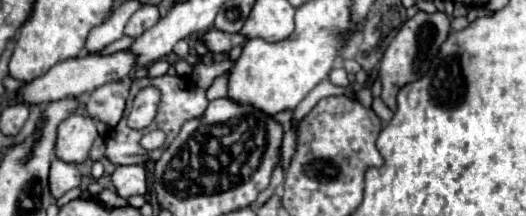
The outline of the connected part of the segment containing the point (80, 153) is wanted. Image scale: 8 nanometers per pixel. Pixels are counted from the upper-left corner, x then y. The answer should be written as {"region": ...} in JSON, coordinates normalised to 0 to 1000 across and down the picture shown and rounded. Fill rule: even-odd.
{"region":[[[137,528],[110,583],[106,722],[133,759],[160,750],[167,731],[183,620],[183,574],[171,537]]]}

